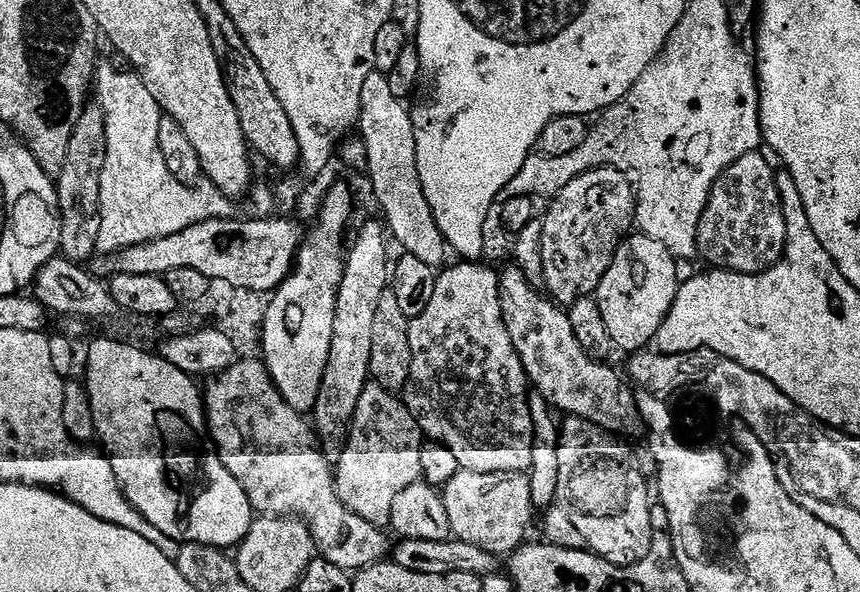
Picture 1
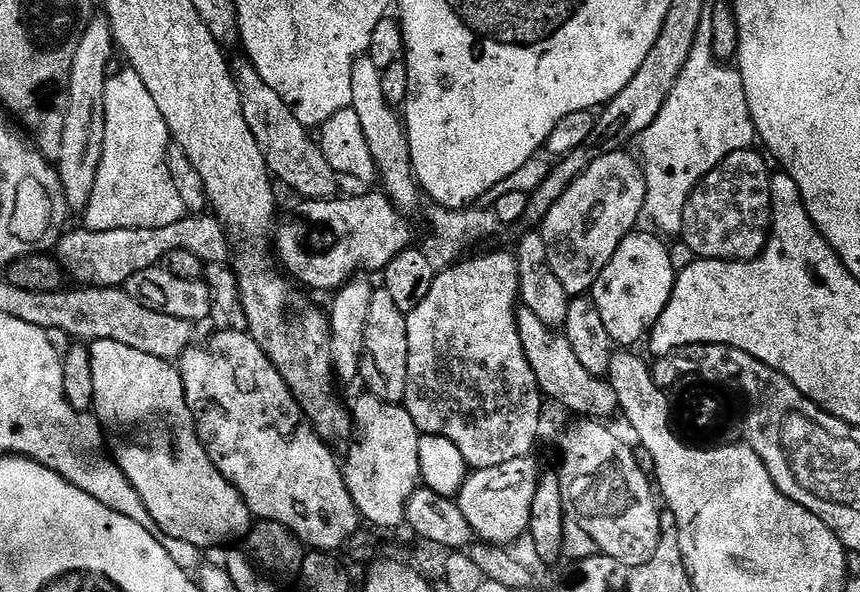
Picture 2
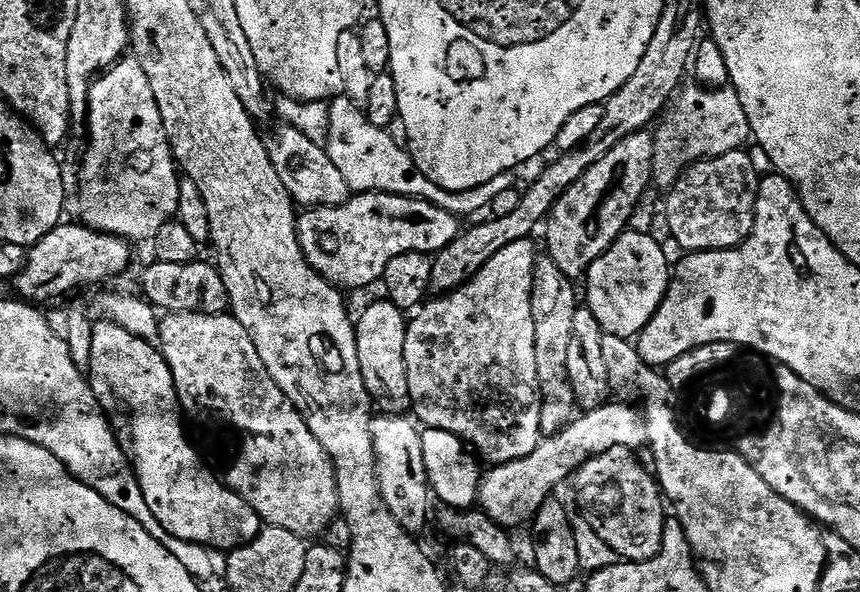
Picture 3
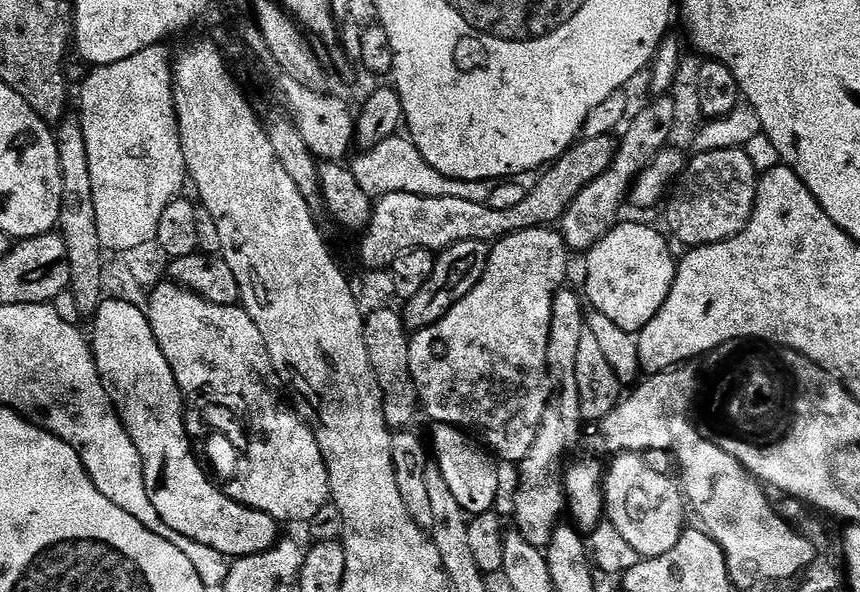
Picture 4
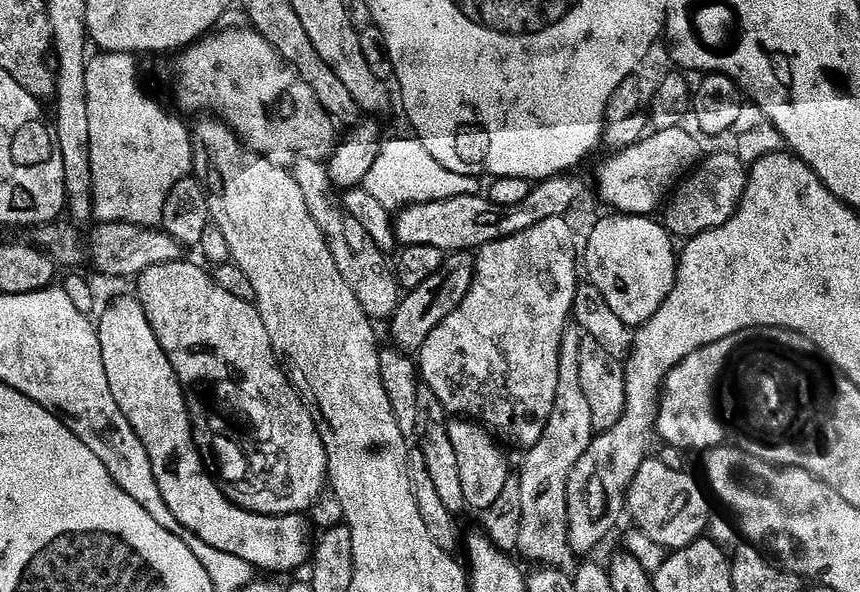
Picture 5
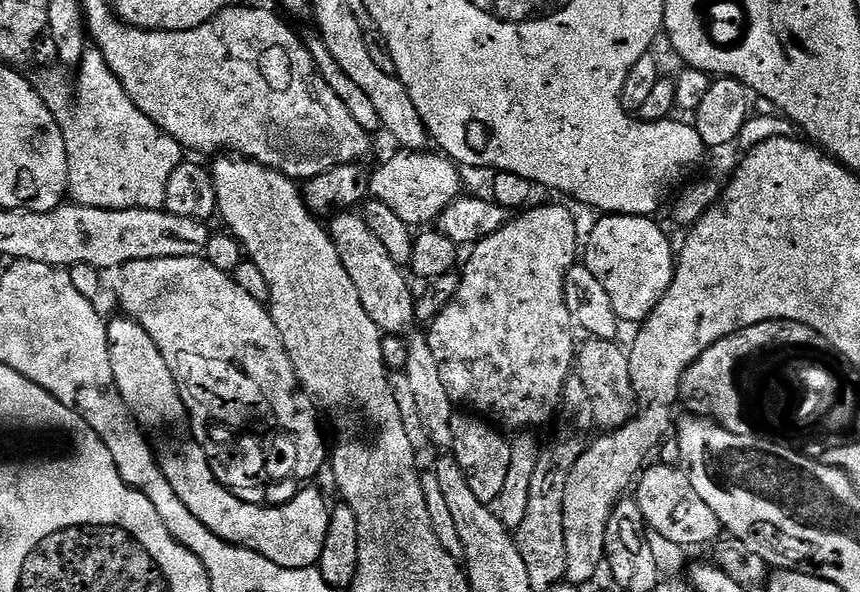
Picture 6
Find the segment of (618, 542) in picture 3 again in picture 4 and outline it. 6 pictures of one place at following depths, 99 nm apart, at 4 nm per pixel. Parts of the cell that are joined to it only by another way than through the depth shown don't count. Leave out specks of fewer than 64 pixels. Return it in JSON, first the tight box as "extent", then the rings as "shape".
{"extent":[606,452,686,558],"shape":[[[624,452],[617,455],[616,460],[606,472],[606,484],[609,489],[616,488],[620,496],[624,496],[624,512],[628,515],[628,525],[624,528],[623,543],[627,547],[640,552],[641,557],[651,558],[666,554],[666,550],[674,550],[678,538],[682,538],[686,521],[686,497],[681,485],[672,480],[664,472],[655,472],[647,464],[643,455]]]}

